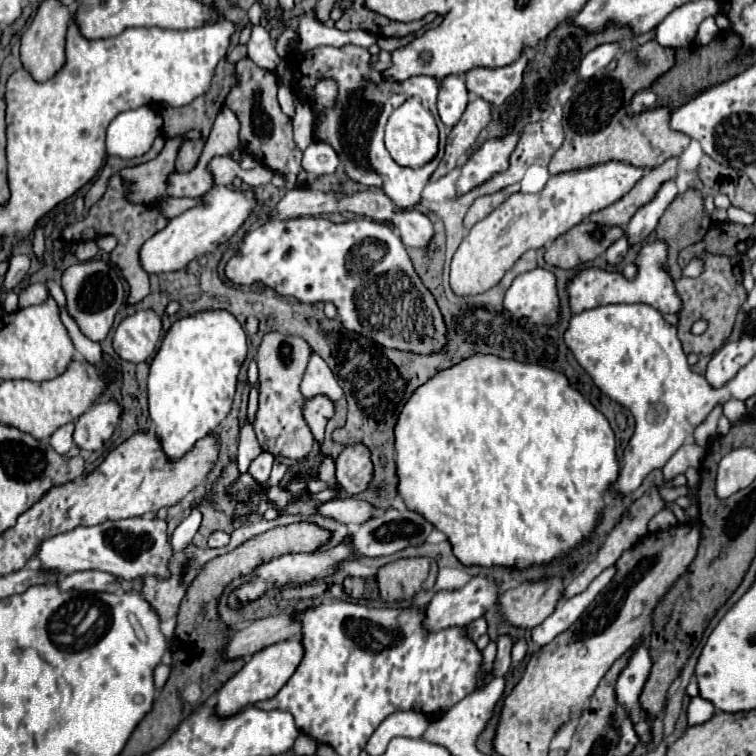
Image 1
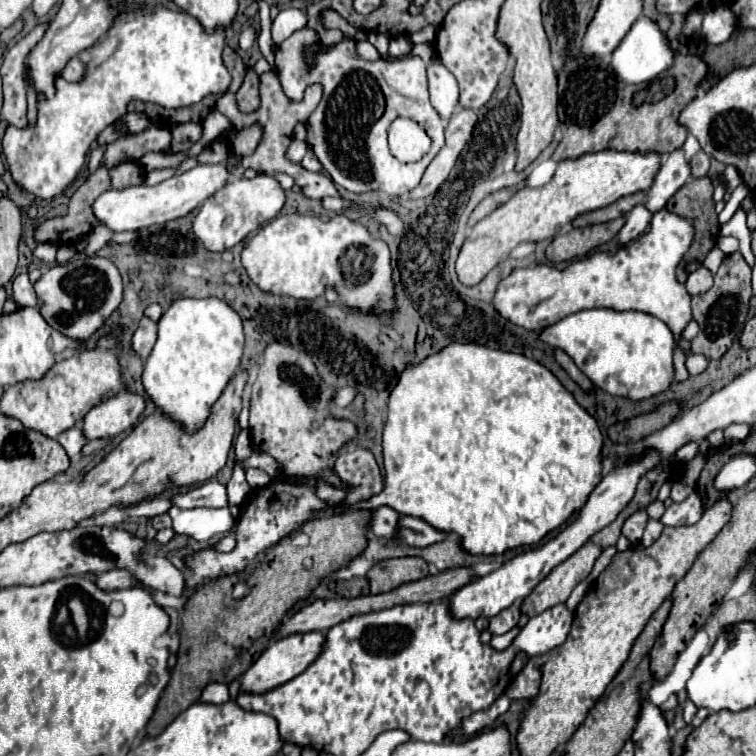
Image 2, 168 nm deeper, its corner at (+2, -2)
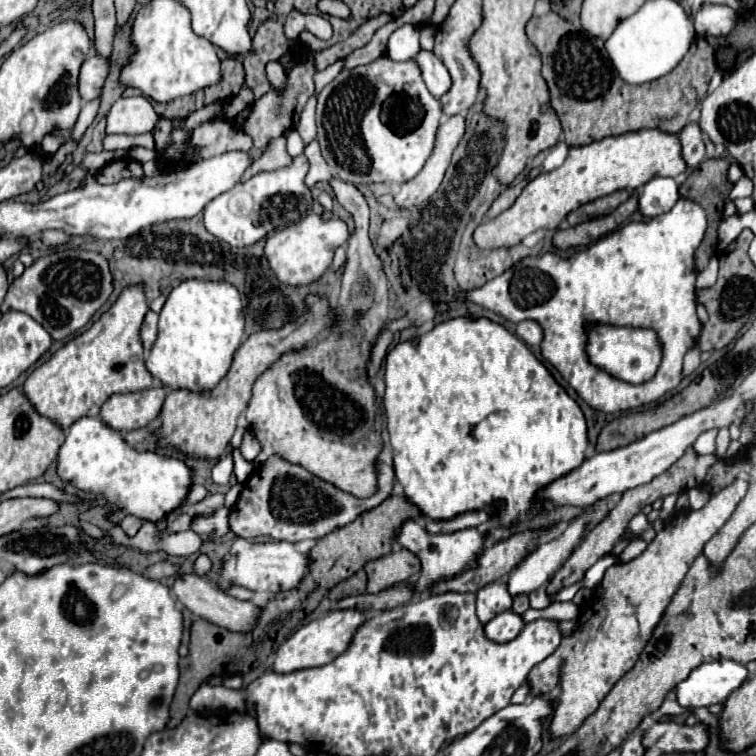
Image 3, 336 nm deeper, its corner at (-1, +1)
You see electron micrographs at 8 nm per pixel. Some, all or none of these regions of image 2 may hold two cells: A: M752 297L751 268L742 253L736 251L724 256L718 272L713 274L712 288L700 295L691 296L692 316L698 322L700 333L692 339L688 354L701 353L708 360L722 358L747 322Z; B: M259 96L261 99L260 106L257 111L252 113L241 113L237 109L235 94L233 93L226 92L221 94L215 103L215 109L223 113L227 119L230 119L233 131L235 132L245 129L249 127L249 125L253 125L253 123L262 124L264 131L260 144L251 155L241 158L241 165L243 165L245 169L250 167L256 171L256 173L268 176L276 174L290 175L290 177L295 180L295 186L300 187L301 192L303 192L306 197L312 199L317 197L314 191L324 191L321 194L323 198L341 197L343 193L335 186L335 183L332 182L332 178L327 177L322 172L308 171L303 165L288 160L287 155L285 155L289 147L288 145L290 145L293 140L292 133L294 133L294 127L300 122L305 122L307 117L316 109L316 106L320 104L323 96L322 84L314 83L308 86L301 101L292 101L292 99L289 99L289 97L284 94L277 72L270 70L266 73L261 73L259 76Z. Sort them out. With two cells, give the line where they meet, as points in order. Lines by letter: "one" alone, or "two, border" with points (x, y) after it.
A: one
B: one

